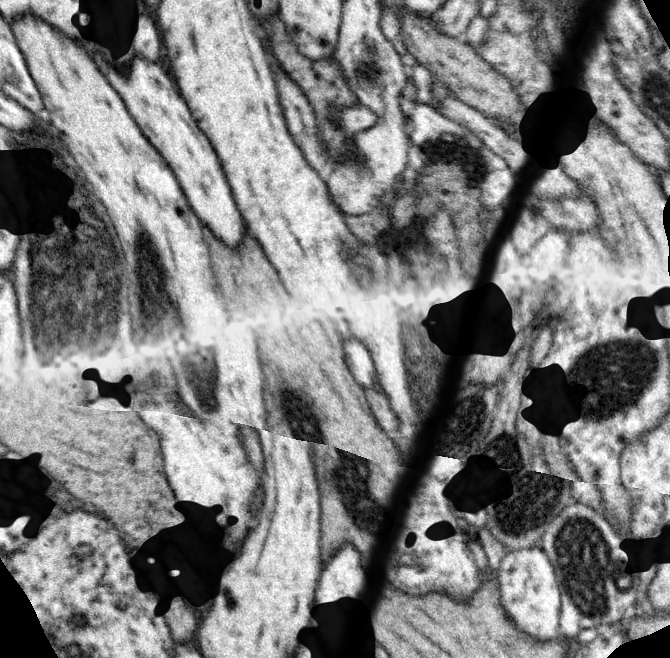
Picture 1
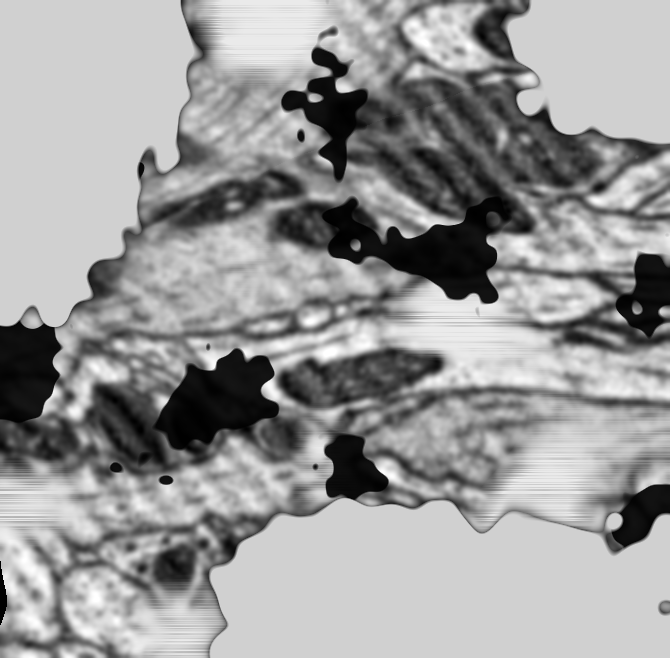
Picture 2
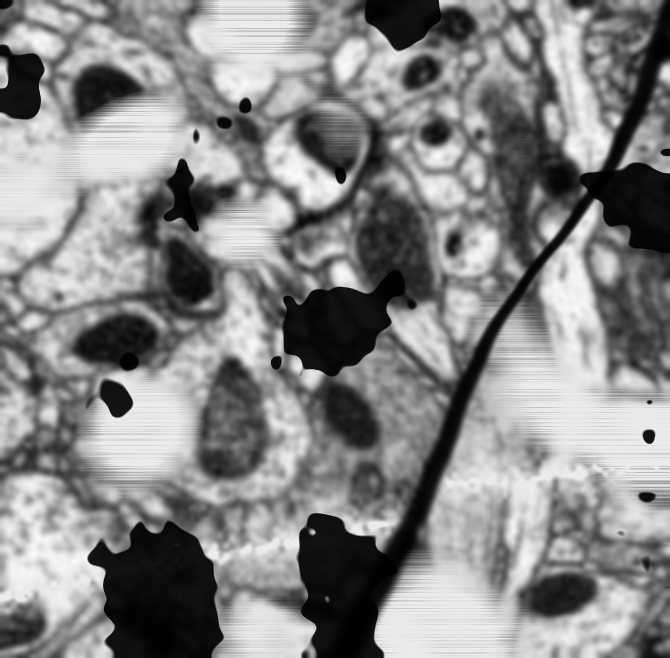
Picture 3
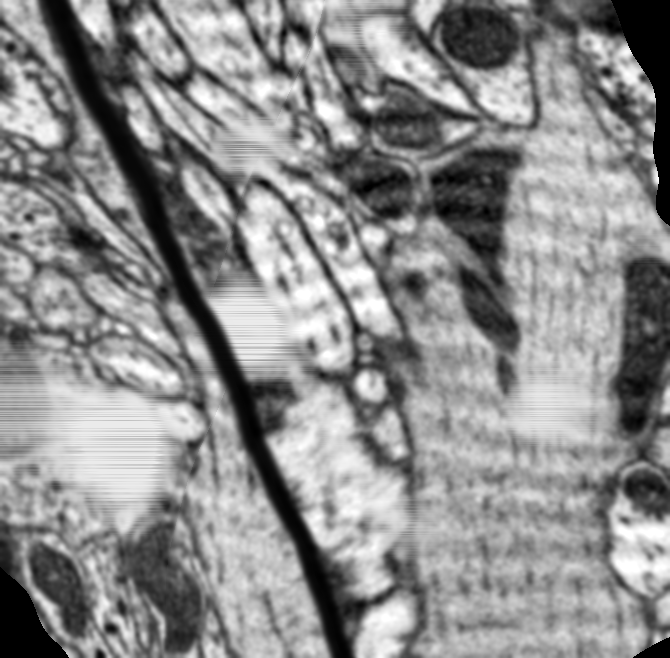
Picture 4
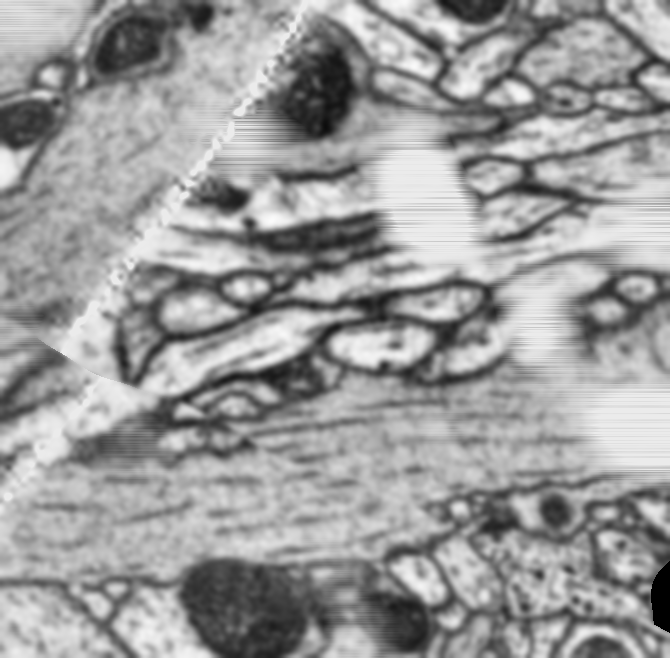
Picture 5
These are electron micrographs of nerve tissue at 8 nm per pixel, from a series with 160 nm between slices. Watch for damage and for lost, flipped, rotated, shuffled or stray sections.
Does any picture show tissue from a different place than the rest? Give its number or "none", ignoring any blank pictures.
3

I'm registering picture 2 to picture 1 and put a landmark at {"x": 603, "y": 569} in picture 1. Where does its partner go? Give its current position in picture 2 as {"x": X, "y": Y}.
{"x": 35, "y": 463}

